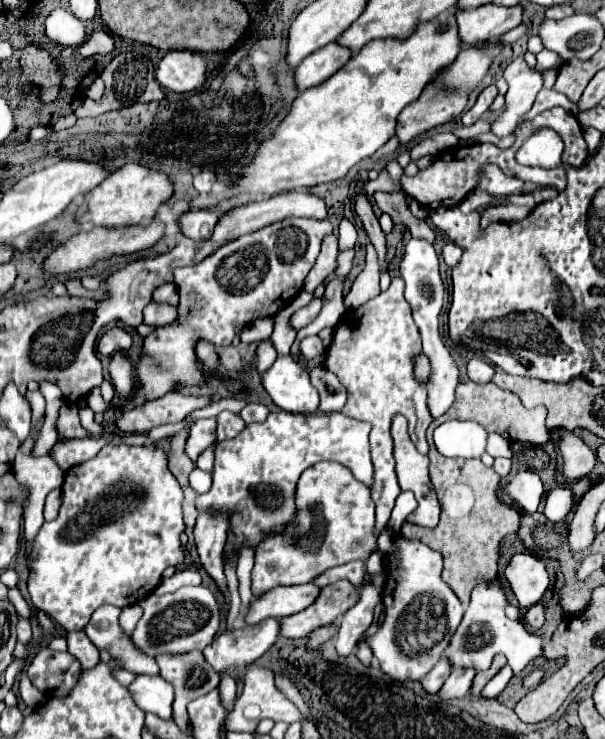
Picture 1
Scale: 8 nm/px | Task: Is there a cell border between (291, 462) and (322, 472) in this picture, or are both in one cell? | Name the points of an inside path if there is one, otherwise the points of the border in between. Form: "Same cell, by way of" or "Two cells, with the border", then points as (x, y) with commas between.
Two cells, with the border (298, 506), (295, 503), (295, 492), (301, 475), (309, 467), (321, 461), (334, 460), (334, 462), (341, 463), (341, 465), (348, 467), (361, 483)

